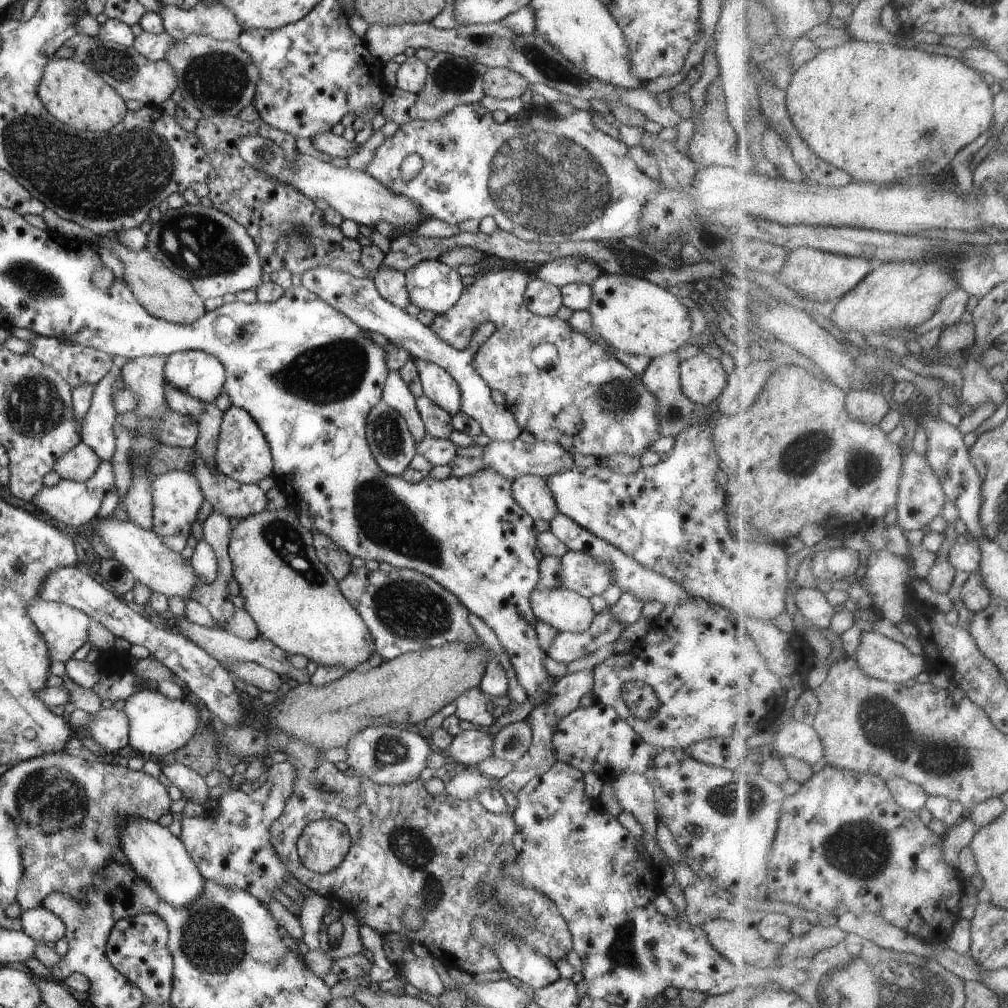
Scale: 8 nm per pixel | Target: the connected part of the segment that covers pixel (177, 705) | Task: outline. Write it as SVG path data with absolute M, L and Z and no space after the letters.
M140 689L127 698L122 708L130 720L130 748L138 750L140 756L146 759L158 760L168 752L174 752L187 744L198 732L199 713L196 704L183 695L180 698L169 699L157 690Z

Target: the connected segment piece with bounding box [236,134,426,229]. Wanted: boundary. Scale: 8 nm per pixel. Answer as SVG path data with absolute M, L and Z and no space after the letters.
M258 134L244 136L236 145L236 149L248 166L256 168L264 176L282 180L284 182L282 187L287 187L291 191L302 192L310 196L312 200L322 198L344 219L354 220L358 226L368 226L374 229L380 221L386 221L397 228L404 228L404 226L414 228L426 220L426 216L422 216L414 200L394 194L390 188L386 188L386 185L366 171L350 167L336 168L329 162L324 162L314 156L306 156L298 151L292 160L285 160L284 150L277 143Z

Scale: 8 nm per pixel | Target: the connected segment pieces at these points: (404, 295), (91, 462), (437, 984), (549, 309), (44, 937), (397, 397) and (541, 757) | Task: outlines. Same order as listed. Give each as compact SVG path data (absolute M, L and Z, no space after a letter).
M379 268L373 278L378 292L392 304L405 309L410 304L407 288L405 287L405 273L392 268Z
M80 442L56 460L54 472L61 479L86 482L96 472L100 463L101 460L96 453L86 444Z
M432 955L426 958L418 956L416 960L404 962L401 973L408 984L416 986L420 992L440 998L444 994L444 984L434 970L434 957Z
M540 278L530 279L525 287L524 300L530 312L543 317L556 316L556 312L563 305L561 288Z
M43 906L22 911L19 918L22 922L22 931L37 943L56 944L58 940L65 938L64 922Z
M389 372L386 384L382 388L381 400L384 400L388 406L392 406L404 418L408 432L418 444L426 438L427 432L422 417L416 410L415 399L414 394L410 392L404 380L400 378L399 372Z
M584 669L573 674L563 676L550 690L550 698L532 709L530 714L525 718L526 724L530 726L530 732L532 732L532 740L528 750L520 756L520 760L515 762L514 770L506 776L499 779L499 784L516 796L529 780L540 776L543 772L546 772L549 768L554 766L557 758L554 754L554 746L552 746L552 734L556 730L556 726L560 724L560 718L570 714L572 710L578 707L580 704L580 698L587 693L591 693L593 689L593 669Z

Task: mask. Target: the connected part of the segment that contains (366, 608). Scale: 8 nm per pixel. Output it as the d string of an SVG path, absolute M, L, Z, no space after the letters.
M356 567L337 583L340 592L364 620L374 640L375 652L384 661L404 653L440 648L446 642L478 644L481 640L468 623L471 612L462 606L460 599L436 580L416 570L392 569L385 572Z

